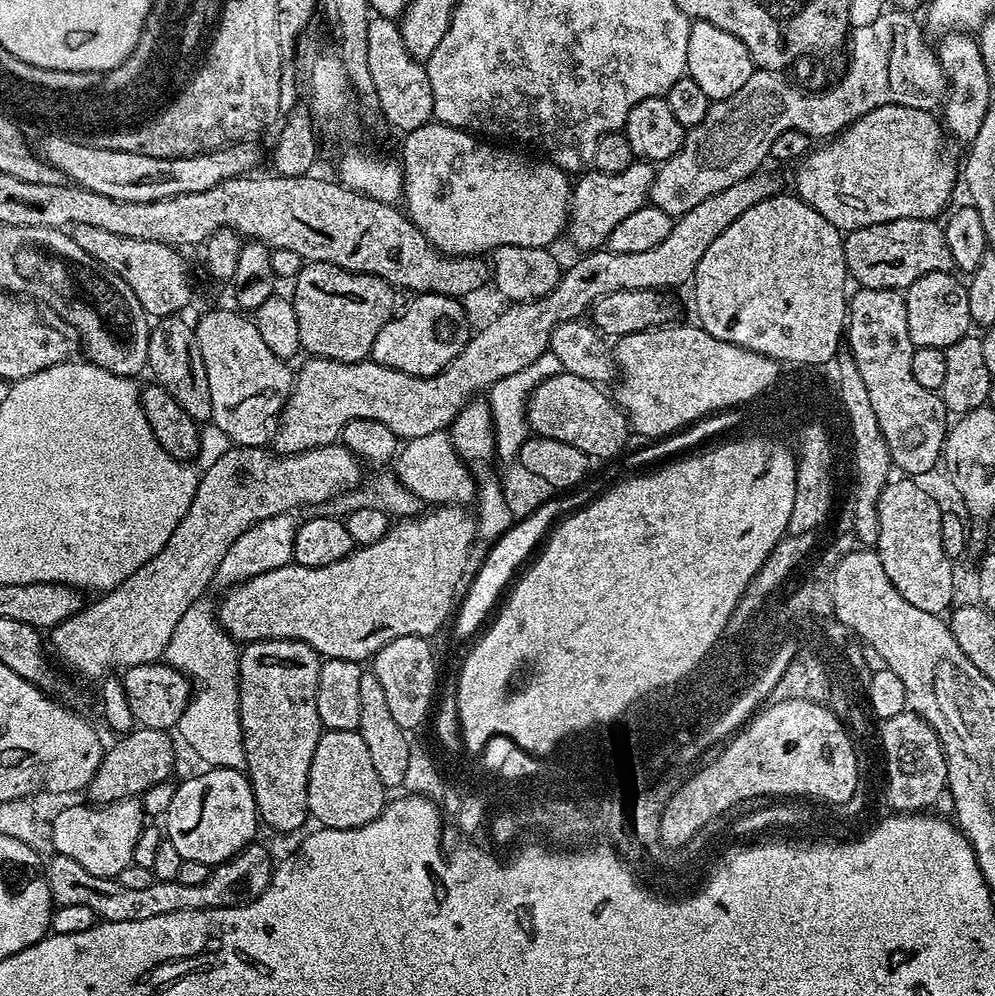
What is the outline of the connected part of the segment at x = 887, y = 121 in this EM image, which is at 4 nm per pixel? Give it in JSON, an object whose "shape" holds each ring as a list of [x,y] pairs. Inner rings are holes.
{"shape":[[[897,104],[878,106],[835,138],[821,143],[824,144],[821,148],[813,147],[799,161],[795,195],[818,210],[826,222],[844,234],[878,222],[894,222],[898,218],[936,220],[939,212],[943,213],[949,207],[948,199],[956,188],[956,182],[958,186],[958,164],[944,157],[944,140],[946,132],[935,111],[914,110],[914,106]]]}

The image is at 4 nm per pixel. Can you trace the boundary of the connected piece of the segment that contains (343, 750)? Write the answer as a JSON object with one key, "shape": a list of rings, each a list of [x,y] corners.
{"shape":[[[324,730],[318,738],[308,779],[308,814],[322,828],[350,830],[374,822],[386,807],[386,789],[370,762],[360,731]]]}

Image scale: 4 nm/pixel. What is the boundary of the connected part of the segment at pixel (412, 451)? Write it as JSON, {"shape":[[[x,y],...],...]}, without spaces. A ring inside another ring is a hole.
{"shape":[[[435,432],[426,438],[414,438],[407,441],[397,451],[394,461],[394,476],[401,486],[428,506],[458,504],[468,506],[476,495],[477,481],[455,452],[449,450],[450,440],[444,432]],[[472,476],[473,480],[472,480]]]}

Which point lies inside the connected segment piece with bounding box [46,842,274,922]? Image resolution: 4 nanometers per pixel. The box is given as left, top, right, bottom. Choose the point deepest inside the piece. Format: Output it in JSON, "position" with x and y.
{"position":[240,880]}

